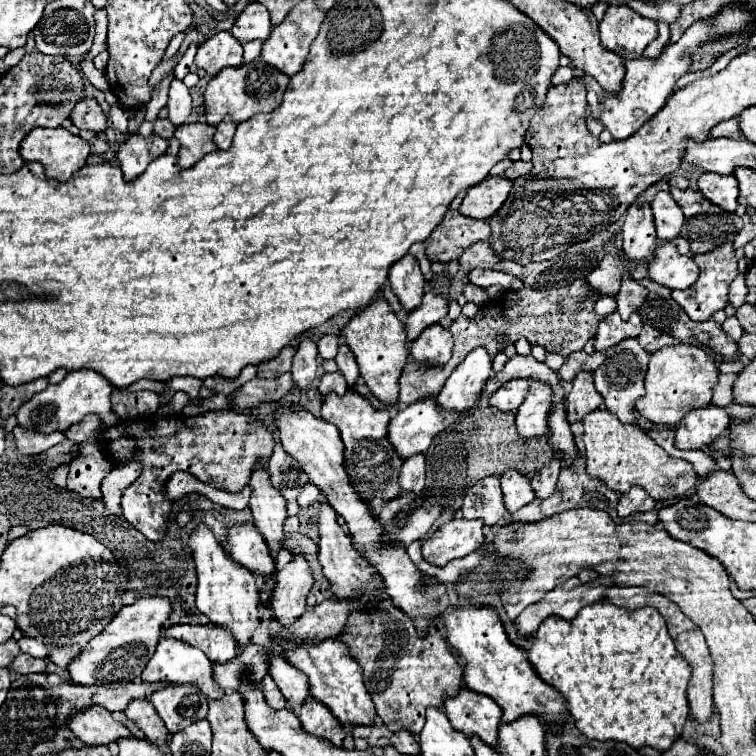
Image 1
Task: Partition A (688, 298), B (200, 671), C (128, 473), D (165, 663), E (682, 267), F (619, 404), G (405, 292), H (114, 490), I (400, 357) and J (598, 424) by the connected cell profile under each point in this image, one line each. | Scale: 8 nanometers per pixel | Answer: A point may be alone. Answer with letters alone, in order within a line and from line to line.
A
B D
C H
E
F
G
I
J

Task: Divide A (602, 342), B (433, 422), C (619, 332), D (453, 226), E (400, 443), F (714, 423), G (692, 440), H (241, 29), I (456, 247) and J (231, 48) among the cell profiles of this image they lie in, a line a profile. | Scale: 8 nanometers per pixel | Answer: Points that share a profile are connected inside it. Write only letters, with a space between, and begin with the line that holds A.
A C
B E
D I
F G
H
J

